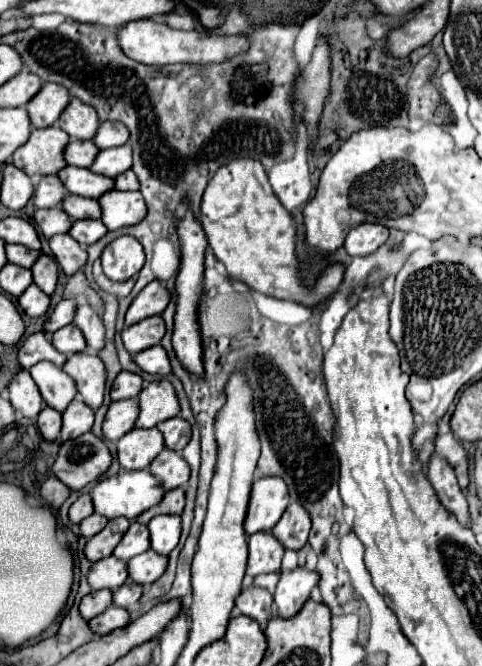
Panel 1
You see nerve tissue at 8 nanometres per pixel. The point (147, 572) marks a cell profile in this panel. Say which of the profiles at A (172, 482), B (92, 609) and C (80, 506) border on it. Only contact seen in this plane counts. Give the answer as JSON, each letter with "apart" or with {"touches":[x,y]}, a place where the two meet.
{"A":"apart","B":"apart","C":"apart"}

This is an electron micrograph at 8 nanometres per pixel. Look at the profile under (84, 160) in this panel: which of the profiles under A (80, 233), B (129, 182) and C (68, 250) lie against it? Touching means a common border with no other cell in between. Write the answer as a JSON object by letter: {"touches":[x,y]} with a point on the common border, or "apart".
{"A":"apart","B":"apart","C":"apart"}

